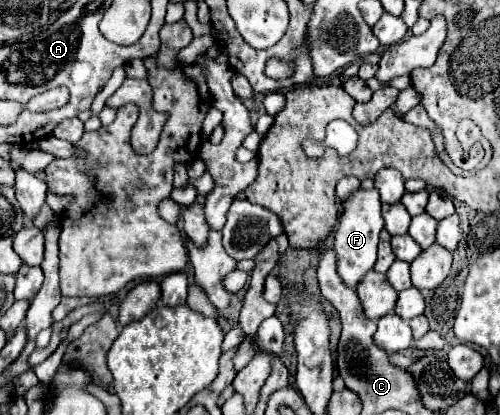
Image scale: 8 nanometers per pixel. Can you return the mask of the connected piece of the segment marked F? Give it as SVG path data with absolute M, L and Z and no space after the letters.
M357 190L345 204L343 214L339 218L337 230L335 230L335 242L333 250L337 256L337 274L341 280L355 288L363 276L373 270L377 260L377 244L379 244L379 232L383 230L383 216L381 216L381 200L377 190Z

